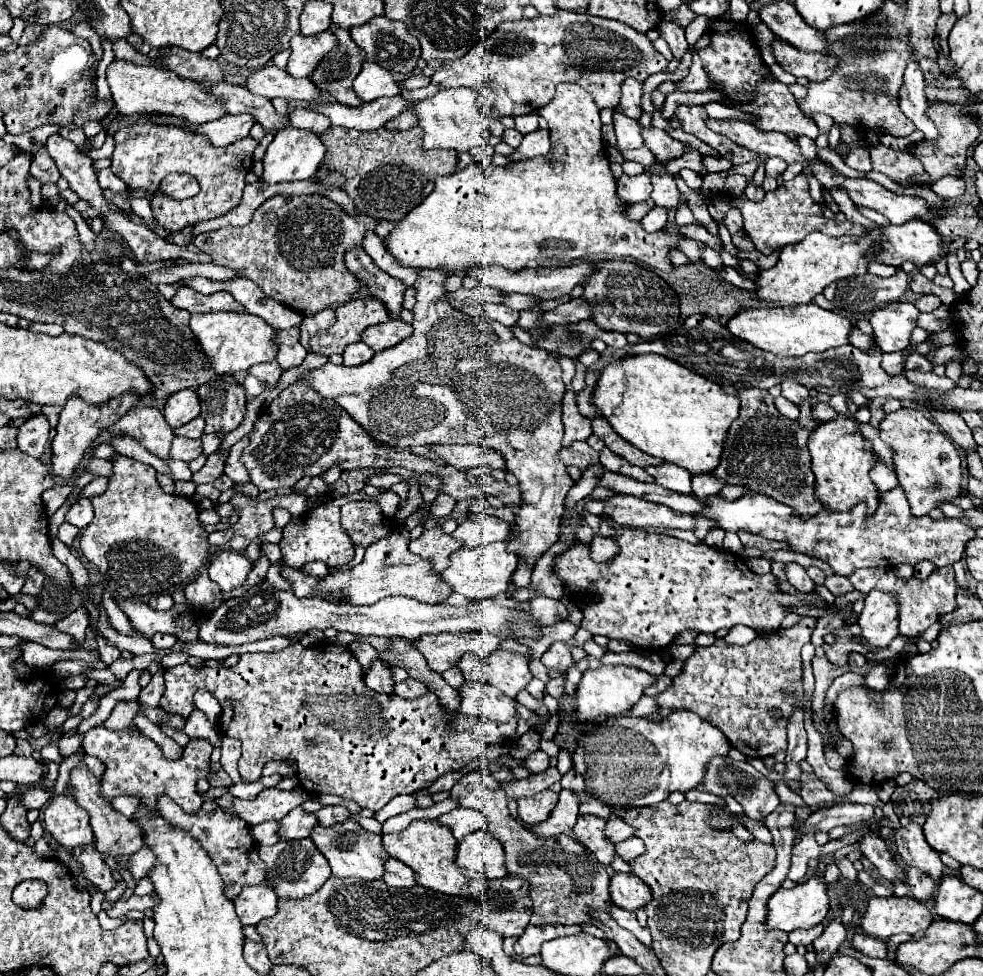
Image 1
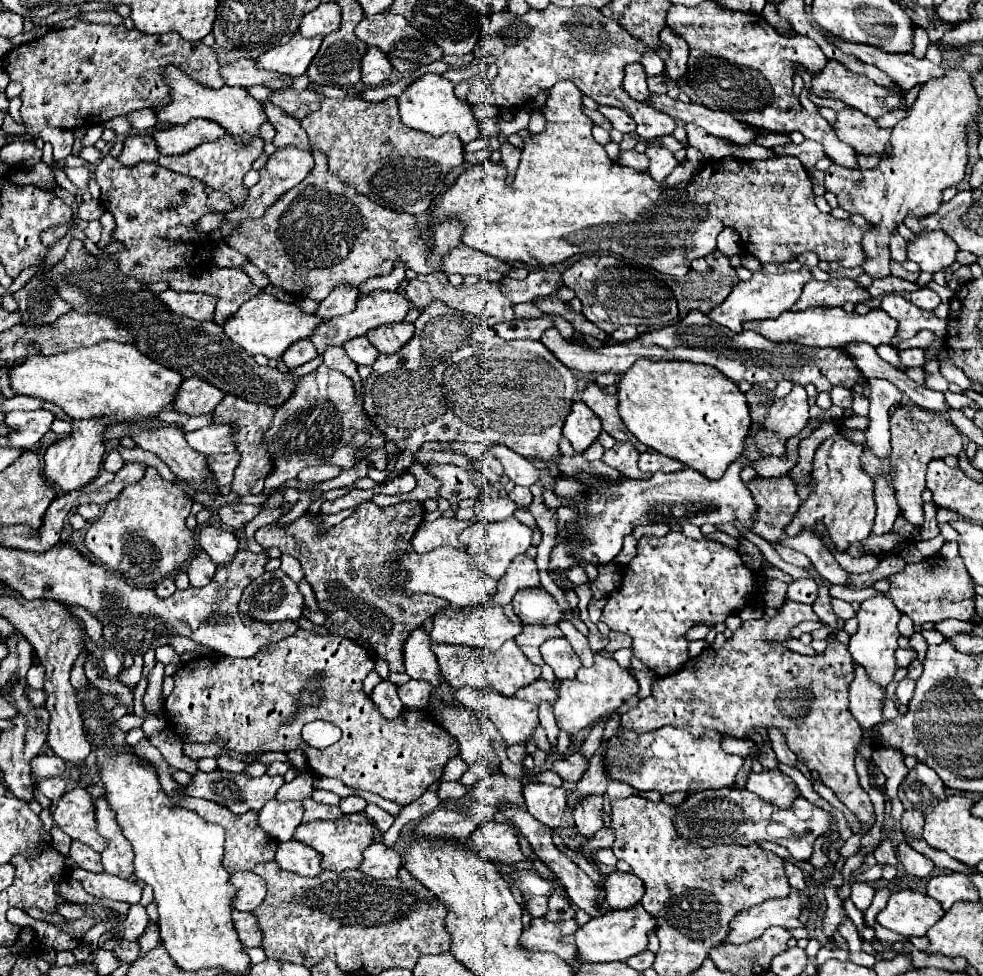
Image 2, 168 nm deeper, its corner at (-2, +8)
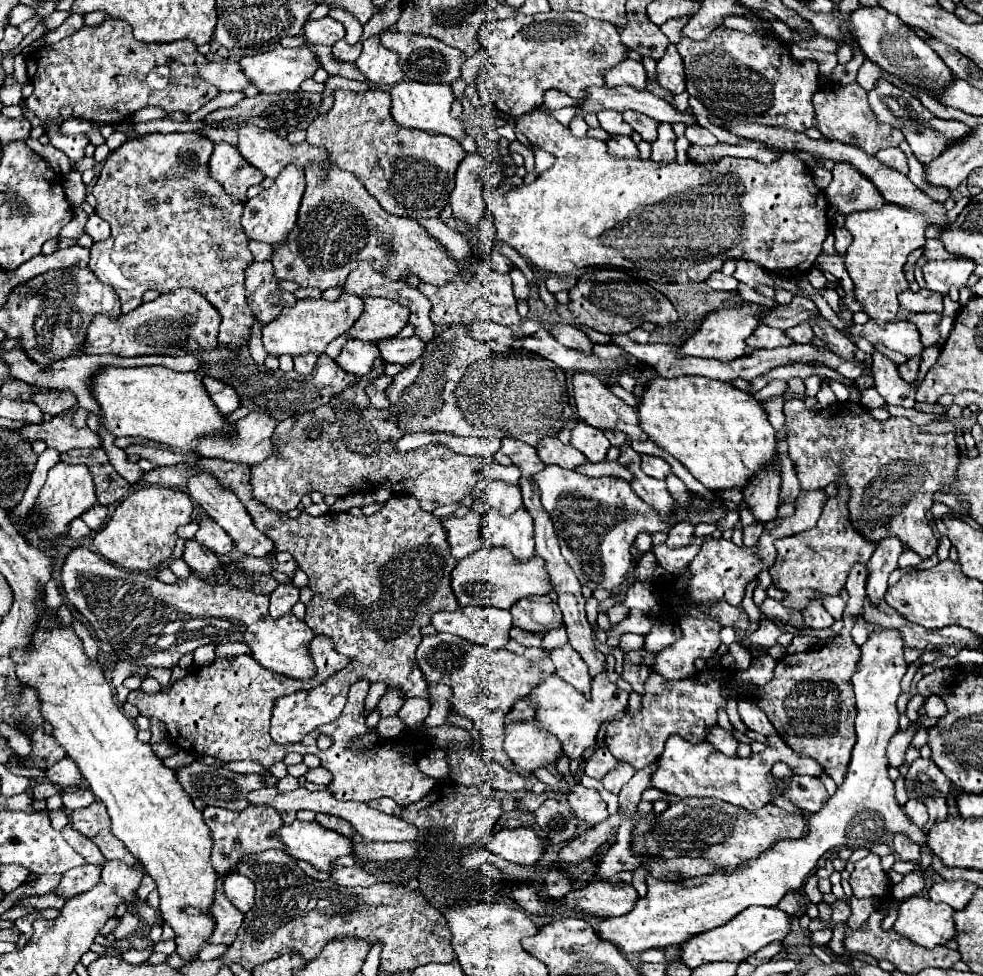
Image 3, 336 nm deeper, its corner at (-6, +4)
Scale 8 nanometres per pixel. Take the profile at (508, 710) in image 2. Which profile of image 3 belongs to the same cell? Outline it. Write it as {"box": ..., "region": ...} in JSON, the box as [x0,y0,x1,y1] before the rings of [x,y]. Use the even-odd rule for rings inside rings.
{"box":[503,719,561,771],"region":[[[537,719],[505,725],[503,749],[521,771],[533,771],[555,763],[561,753],[559,739],[545,729],[541,731],[537,725]]]}

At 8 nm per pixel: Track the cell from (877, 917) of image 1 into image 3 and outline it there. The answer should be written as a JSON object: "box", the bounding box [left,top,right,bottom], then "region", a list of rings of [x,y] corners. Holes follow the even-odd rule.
{"box":[893,897,953,949],"region":[[[911,897],[899,905],[893,929],[905,939],[933,949],[953,939],[953,909],[945,903],[933,903],[925,897]]]}

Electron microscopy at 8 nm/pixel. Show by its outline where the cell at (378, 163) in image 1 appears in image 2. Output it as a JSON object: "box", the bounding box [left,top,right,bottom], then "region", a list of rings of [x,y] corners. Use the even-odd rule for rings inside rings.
{"box":[301,85,463,215],"region":[[[353,85],[347,87],[347,97],[343,99],[323,99],[321,109],[307,115],[301,121],[301,127],[307,131],[311,143],[329,155],[329,171],[337,171],[337,175],[359,193],[367,195],[381,207],[389,207],[393,211],[405,211],[411,215],[423,215],[433,199],[445,191],[445,177],[453,167],[463,163],[463,143],[457,135],[433,137],[423,131],[409,129],[399,119],[397,99],[389,97],[385,101],[365,101],[361,91]]]}

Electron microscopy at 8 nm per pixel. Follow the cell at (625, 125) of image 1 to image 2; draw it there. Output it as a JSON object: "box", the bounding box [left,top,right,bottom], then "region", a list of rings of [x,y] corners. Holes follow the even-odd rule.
{"box":[599,107,635,133],"region":[[[599,107],[599,111],[609,119],[613,129],[617,129],[621,133],[633,133],[635,131],[635,123],[625,111],[615,109],[615,107]]]}

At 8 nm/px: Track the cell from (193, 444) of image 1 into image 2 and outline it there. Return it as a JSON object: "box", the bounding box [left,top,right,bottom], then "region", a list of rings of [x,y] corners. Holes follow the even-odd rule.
{"box":[185,425,233,455],"region":[[[209,425],[191,433],[185,433],[187,443],[203,453],[203,455],[215,455],[215,453],[233,453],[233,427],[221,425]]]}

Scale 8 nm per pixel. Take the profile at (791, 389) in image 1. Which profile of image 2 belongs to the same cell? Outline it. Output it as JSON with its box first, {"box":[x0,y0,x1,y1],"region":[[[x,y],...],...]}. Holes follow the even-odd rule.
{"box":[755,385,807,457],"region":[[[795,385],[787,397],[777,399],[771,405],[769,415],[765,417],[765,427],[755,439],[757,451],[761,451],[763,457],[783,457],[787,453],[785,443],[803,431],[807,419],[807,393],[801,385]]]}

